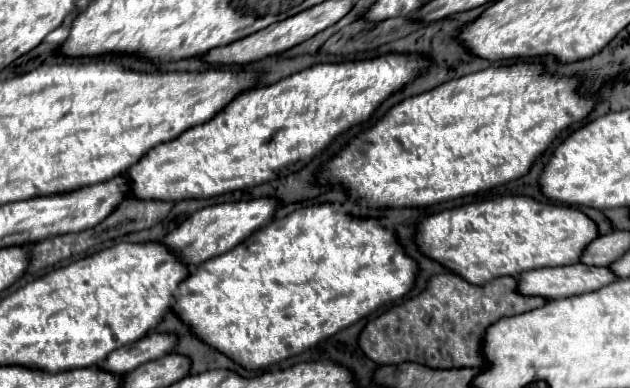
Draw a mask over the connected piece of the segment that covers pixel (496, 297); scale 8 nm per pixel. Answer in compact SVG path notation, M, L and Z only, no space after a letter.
M454 273L434 275L428 279L426 289L418 297L412 297L406 303L400 303L400 305L388 309L386 313L382 313L380 317L368 321L358 337L358 345L360 345L362 353L378 365L400 365L400 363L412 361L418 365L426 365L430 369L480 367L482 365L480 343L482 343L482 335L484 335L486 327L492 325L494 321L502 319L504 315L506 317L520 315L520 313L532 311L544 303L542 297L522 297L522 295L514 293L516 283L518 283L516 277L500 277L486 285L470 285Z

